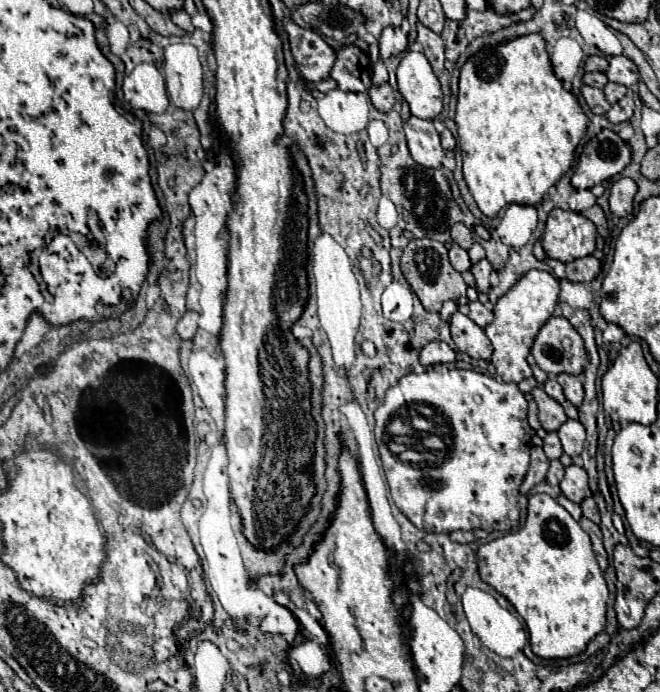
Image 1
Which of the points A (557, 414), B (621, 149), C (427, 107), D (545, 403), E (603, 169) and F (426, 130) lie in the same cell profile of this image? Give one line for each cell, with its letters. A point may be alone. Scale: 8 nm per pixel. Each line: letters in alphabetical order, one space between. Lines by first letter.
A D
B E
C
F

